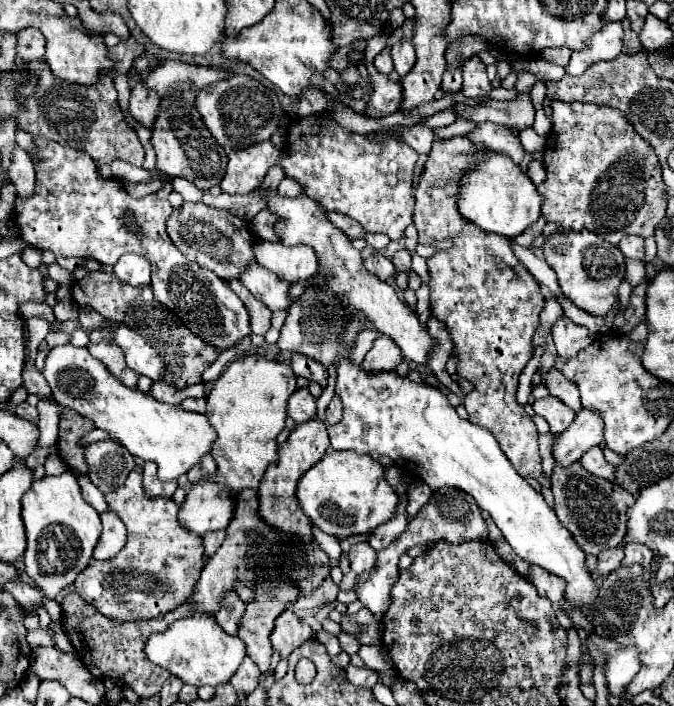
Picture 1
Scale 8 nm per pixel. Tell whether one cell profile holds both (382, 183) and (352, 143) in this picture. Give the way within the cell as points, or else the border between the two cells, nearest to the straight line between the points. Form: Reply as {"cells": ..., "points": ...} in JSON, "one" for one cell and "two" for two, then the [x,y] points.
{"cells":"one","points":[[359,168]]}

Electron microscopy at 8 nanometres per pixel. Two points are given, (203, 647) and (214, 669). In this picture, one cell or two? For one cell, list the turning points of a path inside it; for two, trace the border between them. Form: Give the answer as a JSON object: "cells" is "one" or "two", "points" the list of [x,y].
{"cells":"one","points":[[202,659]]}

